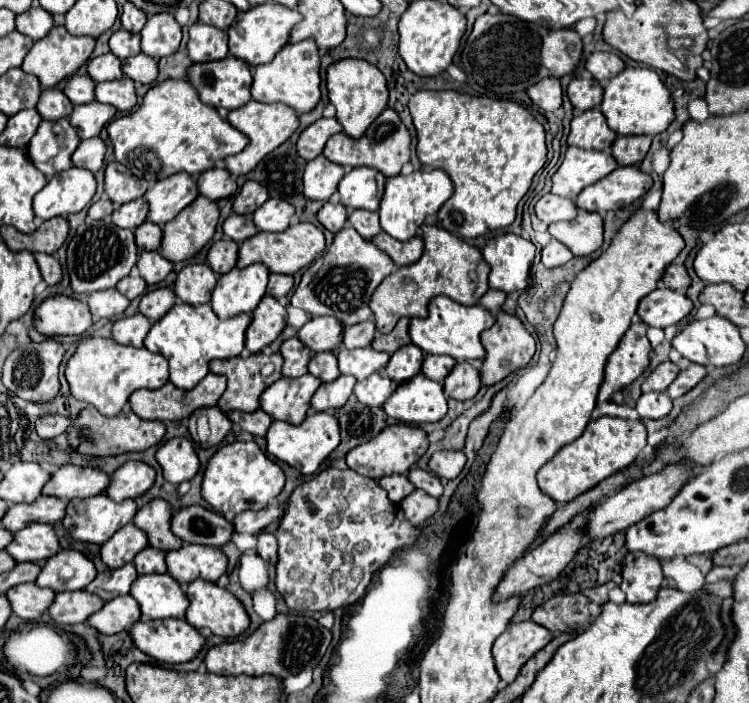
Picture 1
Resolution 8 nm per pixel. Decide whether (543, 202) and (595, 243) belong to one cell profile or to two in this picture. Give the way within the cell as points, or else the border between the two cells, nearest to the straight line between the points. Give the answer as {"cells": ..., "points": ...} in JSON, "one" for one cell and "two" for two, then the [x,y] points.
{"cells":"two","points":[[549,224],[557,223],[558,221],[571,221],[572,219],[574,219],[574,217],[576,217],[579,209]]}

